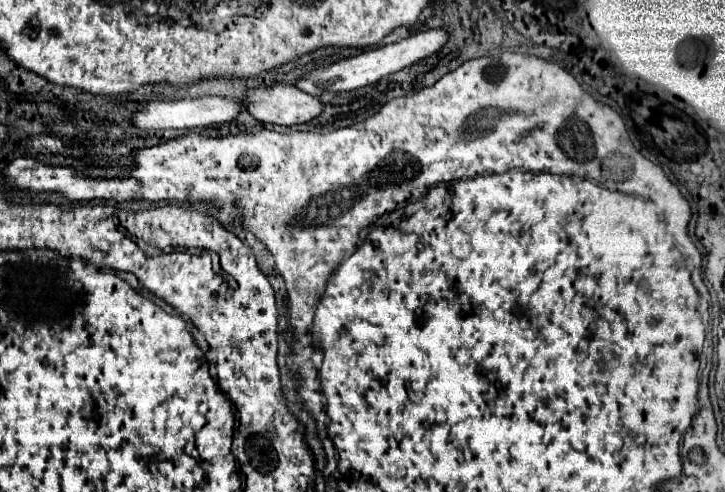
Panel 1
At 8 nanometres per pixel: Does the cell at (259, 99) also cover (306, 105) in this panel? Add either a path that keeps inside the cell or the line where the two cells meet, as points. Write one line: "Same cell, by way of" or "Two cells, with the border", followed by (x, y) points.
Same cell, by way of (283, 105)

